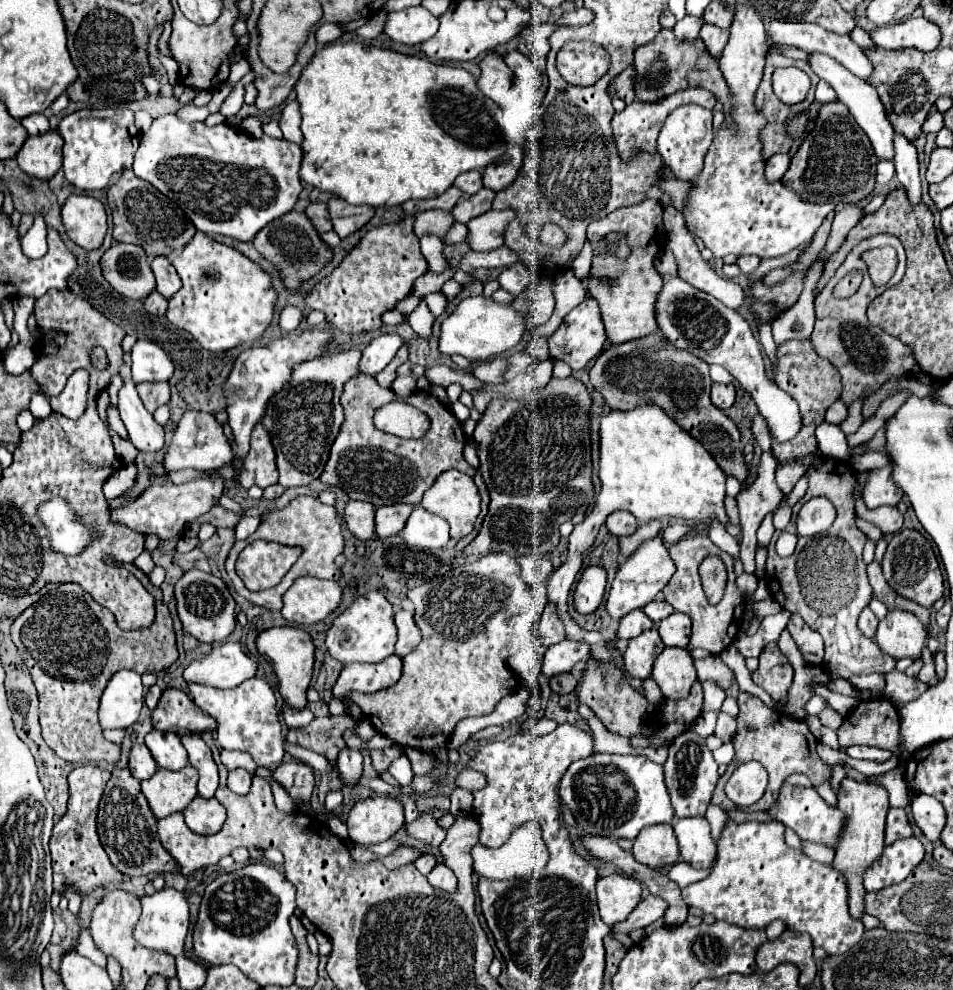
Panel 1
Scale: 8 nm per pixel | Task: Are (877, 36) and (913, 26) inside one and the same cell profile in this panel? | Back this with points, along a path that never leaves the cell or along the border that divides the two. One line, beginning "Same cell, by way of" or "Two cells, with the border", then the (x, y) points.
Same cell, by way of (897, 36)

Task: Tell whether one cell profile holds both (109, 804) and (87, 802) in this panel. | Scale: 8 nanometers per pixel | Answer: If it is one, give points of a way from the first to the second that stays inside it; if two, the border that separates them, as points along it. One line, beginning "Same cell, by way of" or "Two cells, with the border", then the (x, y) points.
Two cells, with the border (111, 769), (110, 780), (105, 786), (99, 802), (96, 819), (97, 832), (100, 843), (102, 843), (104, 851), (108, 854), (112, 865), (123, 876)

